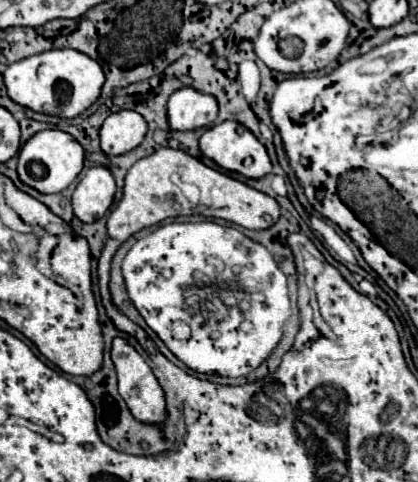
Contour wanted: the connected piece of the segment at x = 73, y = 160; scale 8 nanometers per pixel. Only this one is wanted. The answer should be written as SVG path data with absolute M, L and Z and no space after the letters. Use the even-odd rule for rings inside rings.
M47 129L47 131L35 133L19 151L17 175L25 185L37 189L43 195L61 193L81 173L83 161L85 161L83 147L69 133L63 133L57 129Z

